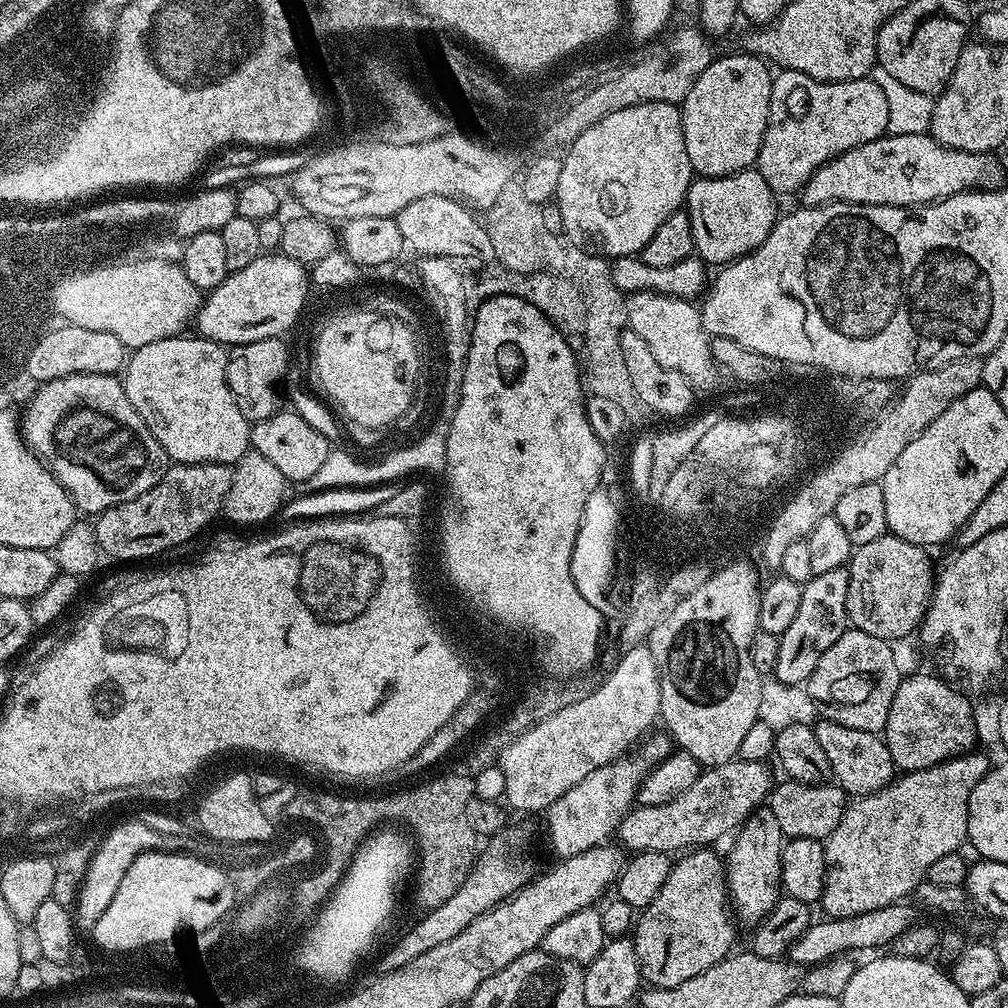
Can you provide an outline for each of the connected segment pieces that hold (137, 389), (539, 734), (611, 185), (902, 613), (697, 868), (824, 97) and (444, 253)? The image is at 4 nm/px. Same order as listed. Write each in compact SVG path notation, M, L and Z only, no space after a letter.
M181 334L171 336L165 340L159 340L158 342L150 342L150 346L142 346L135 349L127 357L122 369L122 383L126 390L126 398L130 398L130 406L134 406L134 410L142 418L142 422L146 422L150 434L154 434L154 438L163 446L164 453L168 455L169 461L178 464L227 464L234 466L250 450L250 422L242 414L242 410L238 410L238 406L234 402L232 391L228 385L228 352L225 345L216 344L213 340L208 340L202 335L188 335Z
M641 646L625 651L622 656L624 657L617 662L616 669L600 685L597 683L588 696L525 730L500 755L498 767L502 774L506 774L504 800L509 809L543 813L555 800L562 798L566 790L578 786L586 774L619 760L625 755L627 748L624 747L639 732L647 733L647 728L652 723L657 723L660 715L660 667L656 665L654 654L648 647Z
M646 102L638 106L630 106L626 110L618 110L614 114L606 114L606 118L602 118L597 124L587 128L573 144L567 145L565 152L568 153L563 153L562 156L564 162L562 178L558 178L558 190L554 197L555 203L560 203L560 220L564 223L563 235L571 243L605 258L636 256L640 253L646 246L646 242L650 242L654 230L658 230L658 226L662 226L662 222L666 222L666 218L670 218L670 214L681 211L682 205L688 199L688 188L694 179L692 163L686 154L686 138L682 130L679 107L666 102Z
M891 534L859 545L846 565L849 625L889 642L897 642L911 632L913 635L924 620L934 587L934 568L932 572L932 560L928 552L925 545L906 542Z
M708 846L685 851L673 863L666 882L662 882L658 898L639 913L634 924L634 939L645 985L654 988L682 986L682 982L702 974L702 970L710 970L710 966L733 951L737 925L730 911L726 864L712 851Z
M780 70L773 75L770 90L770 114L764 135L764 144L760 148L760 157L755 167L766 178L772 191L799 193L804 183L828 160L842 155L846 150L862 146L876 140L888 131L890 109L886 107L886 94L870 78L862 80L815 80L801 72Z
M417 196L394 218L398 222L398 230L402 230L402 238L409 249L420 252L421 257L449 257L461 256L464 260L493 259L490 237L485 225L471 216L473 213L459 199L450 196Z

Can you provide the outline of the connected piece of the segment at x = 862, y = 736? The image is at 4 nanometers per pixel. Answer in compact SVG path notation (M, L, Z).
M820 718L817 721L814 724L816 737L818 743L822 745L823 752L826 753L826 762L830 762L832 767L831 775L849 797L870 795L872 792L882 790L897 778L898 769L891 760L883 735L866 730L854 730L833 720Z

